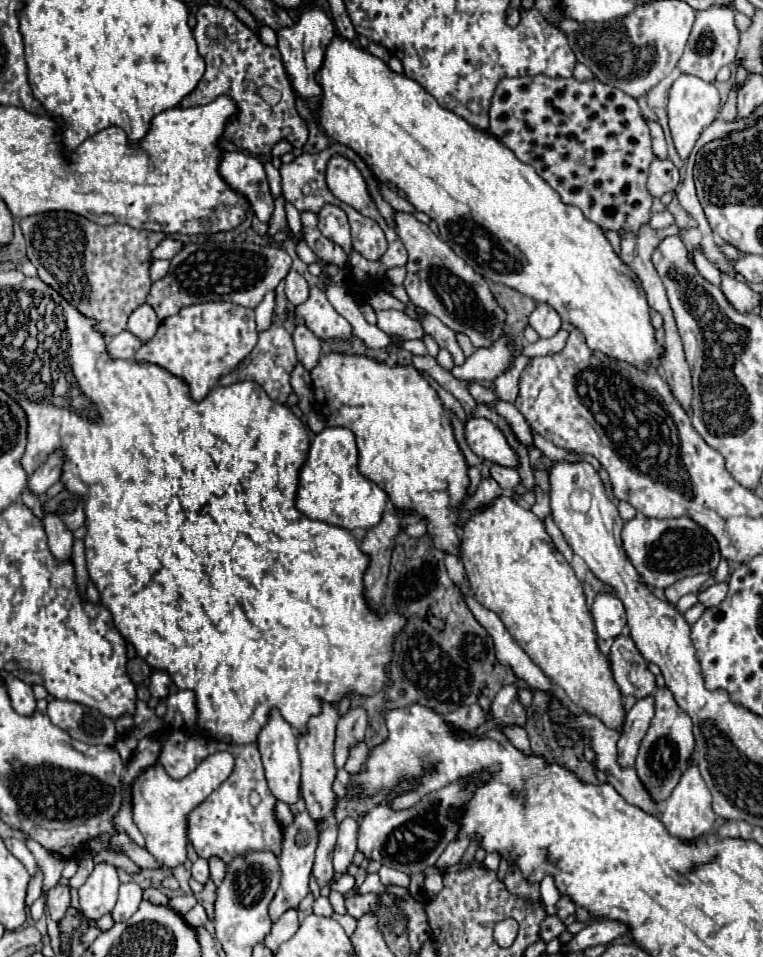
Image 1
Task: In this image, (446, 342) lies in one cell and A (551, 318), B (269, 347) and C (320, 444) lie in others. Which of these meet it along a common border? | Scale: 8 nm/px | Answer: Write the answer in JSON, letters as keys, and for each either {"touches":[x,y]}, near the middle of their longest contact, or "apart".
{"A":"apart","B":"apart","C":"apart"}

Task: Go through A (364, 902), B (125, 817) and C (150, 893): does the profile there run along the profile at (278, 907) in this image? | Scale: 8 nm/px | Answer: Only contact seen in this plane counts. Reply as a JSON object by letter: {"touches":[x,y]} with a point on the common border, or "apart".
{"A":"apart","B":"apart","C":"apart"}

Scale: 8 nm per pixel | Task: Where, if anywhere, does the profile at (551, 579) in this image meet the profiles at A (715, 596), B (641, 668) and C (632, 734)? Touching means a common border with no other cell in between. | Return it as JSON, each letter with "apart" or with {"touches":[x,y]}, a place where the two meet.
{"A":"apart","B":{"touches":[613,676]},"C":{"touches":[623,721]}}

